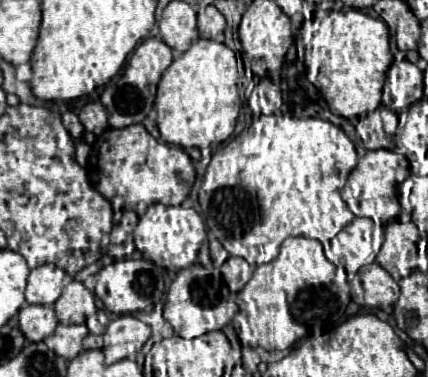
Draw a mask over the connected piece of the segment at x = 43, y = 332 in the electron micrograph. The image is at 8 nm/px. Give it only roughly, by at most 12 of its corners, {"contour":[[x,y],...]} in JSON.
{"contour":[[48,305],[20,309],[20,331],[32,343],[44,341],[56,325]]}

